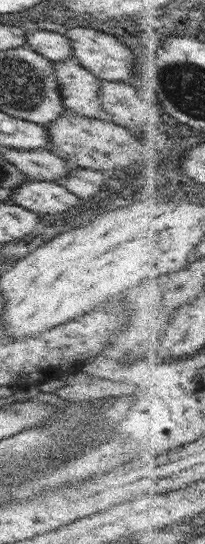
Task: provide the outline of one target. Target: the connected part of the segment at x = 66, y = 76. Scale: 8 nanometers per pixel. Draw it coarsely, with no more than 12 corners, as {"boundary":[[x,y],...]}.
{"boundary":[[72,58],[54,62],[66,109],[107,118],[102,79]]}

